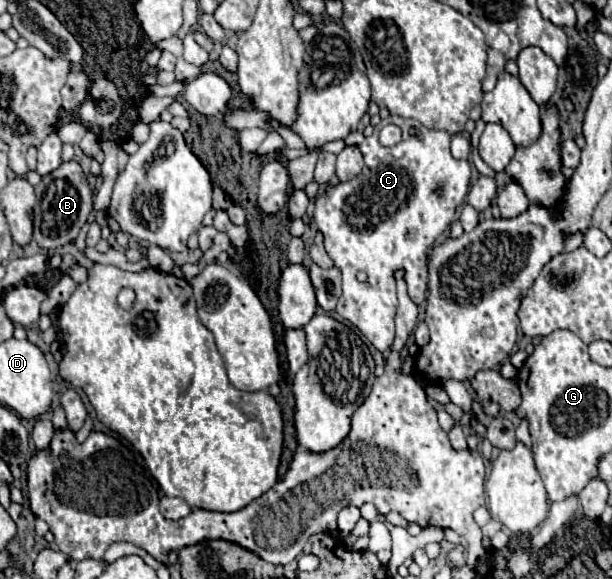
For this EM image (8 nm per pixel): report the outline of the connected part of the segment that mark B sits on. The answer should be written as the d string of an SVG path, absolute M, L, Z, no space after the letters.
M62 162L62 166L36 186L36 206L34 206L34 240L44 250L58 250L76 240L80 228L84 226L92 210L92 190L78 162Z

